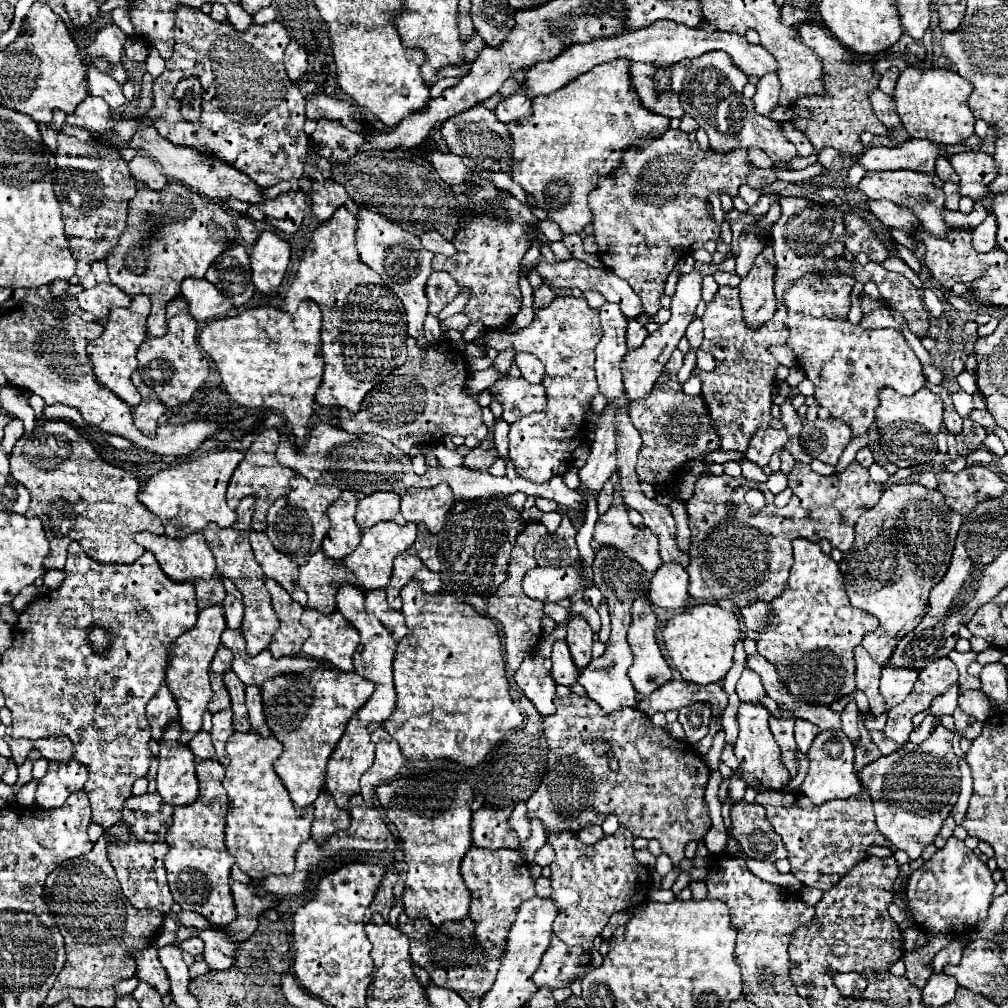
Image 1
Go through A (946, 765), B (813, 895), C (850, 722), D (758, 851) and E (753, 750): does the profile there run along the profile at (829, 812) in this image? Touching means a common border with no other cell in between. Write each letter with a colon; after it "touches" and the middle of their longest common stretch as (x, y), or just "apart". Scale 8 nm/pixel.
A: touches (875, 818)
B: touches (814, 887)
C: apart
D: touches (773, 827)
E: touches (770, 789)

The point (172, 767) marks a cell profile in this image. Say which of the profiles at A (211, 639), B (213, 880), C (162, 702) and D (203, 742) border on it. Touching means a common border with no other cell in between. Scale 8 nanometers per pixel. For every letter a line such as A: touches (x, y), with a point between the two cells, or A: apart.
A: touches (179, 735)
B: touches (198, 788)
C: touches (166, 728)
D: touches (192, 752)

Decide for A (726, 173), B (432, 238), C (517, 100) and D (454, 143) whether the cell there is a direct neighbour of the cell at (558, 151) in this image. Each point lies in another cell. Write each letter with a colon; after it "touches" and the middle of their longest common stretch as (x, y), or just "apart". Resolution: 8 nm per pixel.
A: touches (590, 192)
B: apart
C: touches (525, 117)
D: touches (511, 140)

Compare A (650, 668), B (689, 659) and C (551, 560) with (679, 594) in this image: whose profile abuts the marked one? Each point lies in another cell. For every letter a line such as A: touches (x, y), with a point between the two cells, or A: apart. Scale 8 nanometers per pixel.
A: touches (649, 601)
B: touches (684, 608)
C: apart

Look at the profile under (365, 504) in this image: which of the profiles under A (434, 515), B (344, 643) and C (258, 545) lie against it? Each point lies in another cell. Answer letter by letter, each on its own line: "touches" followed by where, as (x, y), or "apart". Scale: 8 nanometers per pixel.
A: touches (400, 510)
B: apart
C: apart

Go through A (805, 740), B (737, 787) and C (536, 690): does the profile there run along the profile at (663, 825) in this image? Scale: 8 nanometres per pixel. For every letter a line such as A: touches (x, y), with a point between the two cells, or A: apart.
A: apart
B: apart
C: touches (554, 705)

